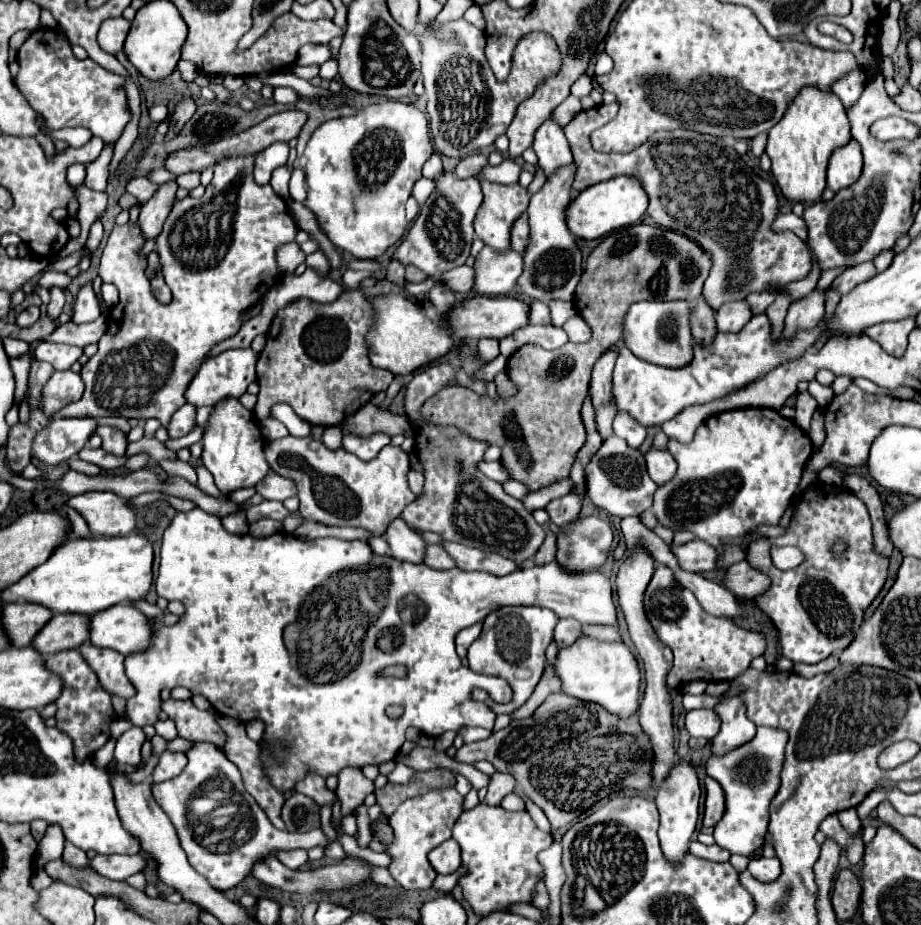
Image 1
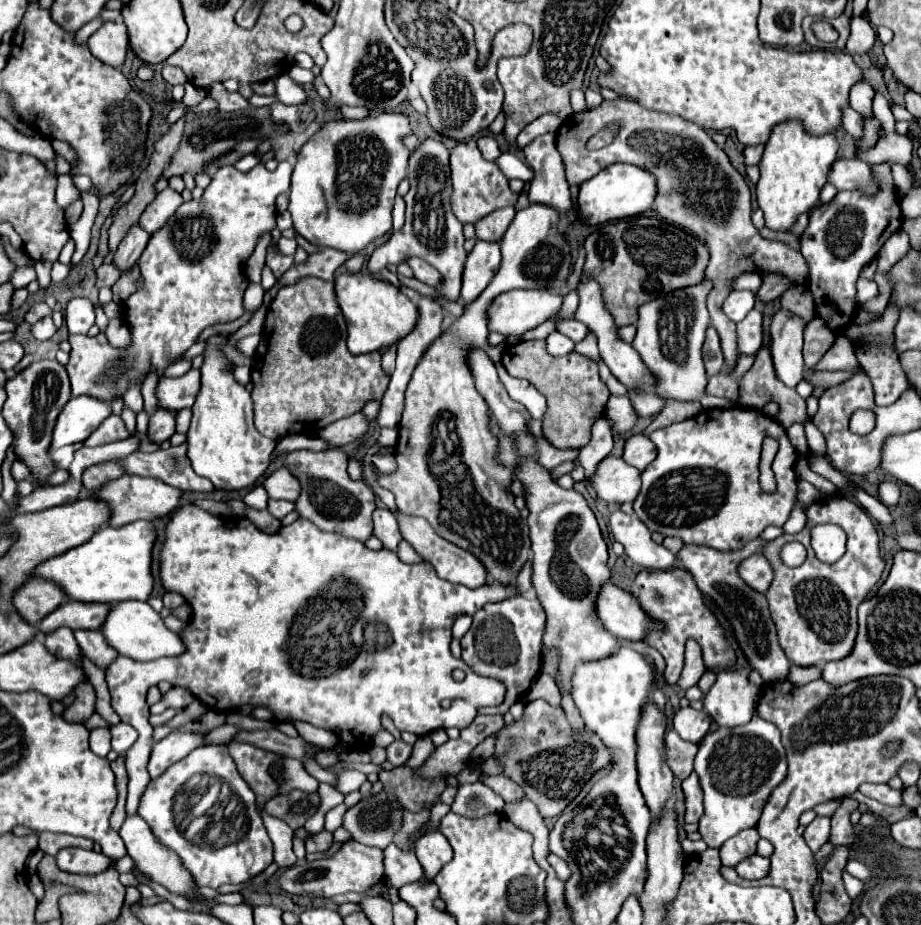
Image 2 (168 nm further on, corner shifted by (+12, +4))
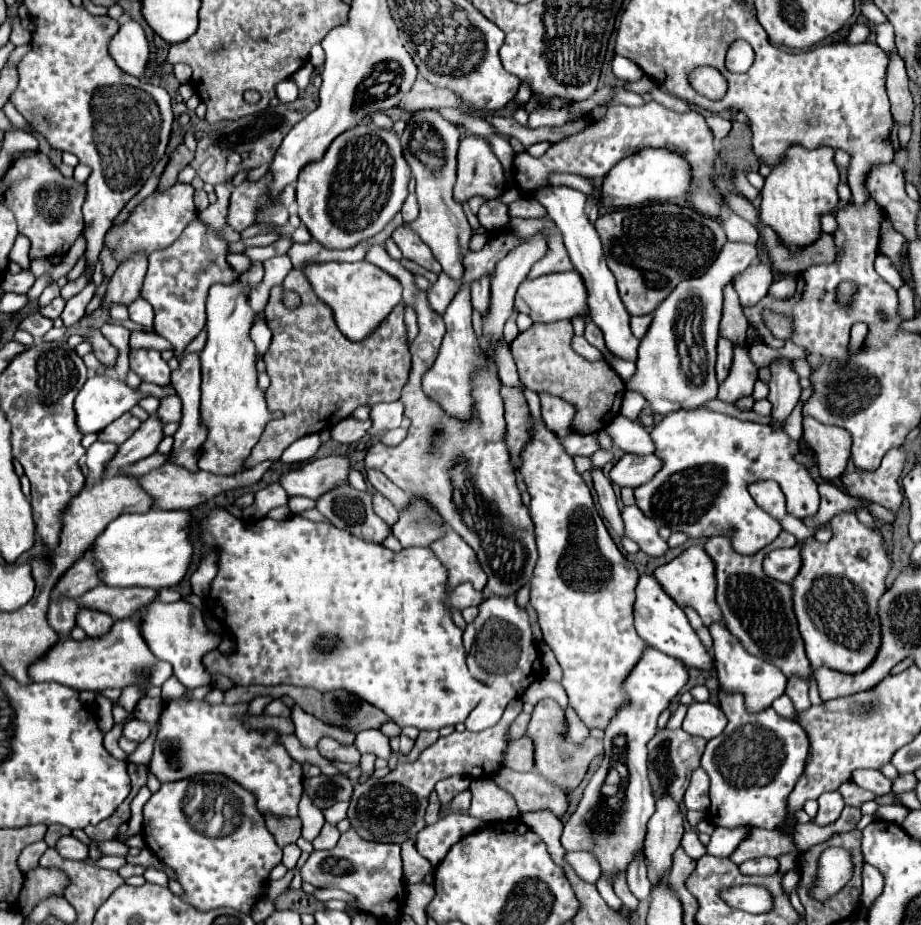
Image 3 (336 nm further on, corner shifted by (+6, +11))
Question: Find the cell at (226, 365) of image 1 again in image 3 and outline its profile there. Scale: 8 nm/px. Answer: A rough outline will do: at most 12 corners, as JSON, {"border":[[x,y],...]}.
{"border":[[110,375],[90,377],[74,401],[80,433],[100,433],[142,397],[176,395],[172,385],[134,391]]}

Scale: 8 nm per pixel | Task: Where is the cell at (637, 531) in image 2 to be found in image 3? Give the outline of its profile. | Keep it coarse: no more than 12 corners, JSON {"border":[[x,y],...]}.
{"border":[[636,505],[624,507],[626,537],[640,551],[662,557],[668,543]]}

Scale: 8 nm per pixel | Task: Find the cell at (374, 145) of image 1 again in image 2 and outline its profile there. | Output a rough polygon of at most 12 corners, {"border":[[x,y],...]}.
{"border":[[406,114],[332,120],[298,152],[290,206],[310,244],[392,230]]}

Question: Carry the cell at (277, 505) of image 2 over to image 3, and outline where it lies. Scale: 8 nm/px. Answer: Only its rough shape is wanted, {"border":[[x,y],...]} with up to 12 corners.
{"border":[[290,497],[288,509],[300,513],[314,507],[308,497]]}

